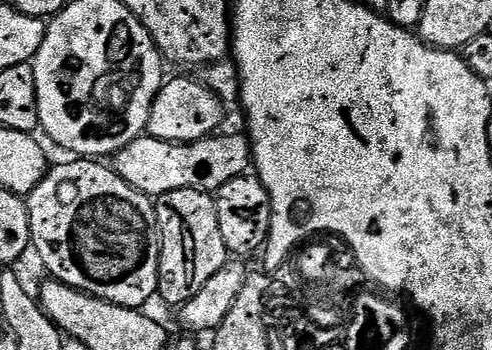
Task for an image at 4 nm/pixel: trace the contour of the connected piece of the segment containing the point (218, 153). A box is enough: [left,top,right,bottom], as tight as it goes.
[111,133,253,197]

